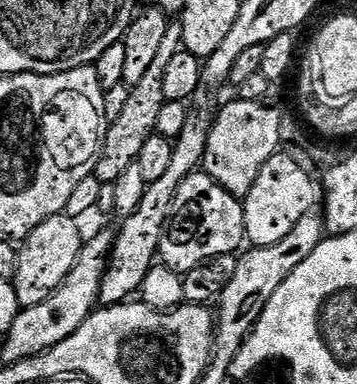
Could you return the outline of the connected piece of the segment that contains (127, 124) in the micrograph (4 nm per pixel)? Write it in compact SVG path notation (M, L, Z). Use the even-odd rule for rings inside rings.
M171 20L168 32L164 35L163 44L160 45L159 53L155 56L155 61L151 68L144 73L143 80L129 90L130 95L124 105L124 110L117 121L112 123L103 136L102 151L94 166L96 178L103 183L114 183L119 179L121 173L128 169L128 166L137 162L141 149L148 141L148 137L156 133L157 118L160 117L160 110L168 101L164 97L164 74L165 67L175 57L176 53L182 49L183 25L181 20Z

